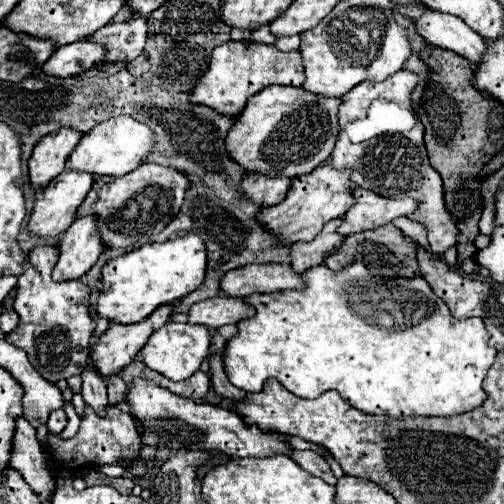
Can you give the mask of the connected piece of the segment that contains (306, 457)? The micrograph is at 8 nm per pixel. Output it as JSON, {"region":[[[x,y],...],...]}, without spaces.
{"region":[[[292,450],[290,456],[292,456],[292,460],[294,460],[296,464],[300,464],[308,474],[312,474],[312,476],[316,476],[316,478],[322,478],[326,484],[332,484],[332,486],[336,484],[334,474],[330,472],[326,460],[324,460],[320,454],[316,454],[316,452],[312,452],[312,450],[304,450],[304,452]]]}

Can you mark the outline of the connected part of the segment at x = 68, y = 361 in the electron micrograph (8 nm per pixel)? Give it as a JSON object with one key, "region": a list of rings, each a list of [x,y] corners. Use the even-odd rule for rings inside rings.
{"region":[[[44,244],[34,246],[28,254],[28,266],[18,276],[14,310],[20,316],[18,326],[6,334],[6,340],[26,350],[32,366],[48,382],[68,380],[74,374],[80,374],[80,368],[88,362],[88,344],[96,328],[94,318],[90,316],[90,290],[80,280],[54,282],[50,272],[58,260],[58,246]]]}

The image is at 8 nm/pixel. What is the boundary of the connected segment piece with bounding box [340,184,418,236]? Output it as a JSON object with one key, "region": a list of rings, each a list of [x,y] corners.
{"region":[[[352,186],[356,204],[346,212],[344,222],[340,226],[340,234],[356,234],[364,230],[374,230],[384,224],[390,224],[394,218],[416,212],[418,200],[414,198],[384,198],[366,188]]]}

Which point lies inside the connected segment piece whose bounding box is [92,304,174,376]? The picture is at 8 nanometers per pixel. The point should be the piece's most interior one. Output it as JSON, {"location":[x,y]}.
{"location":[118,346]}

